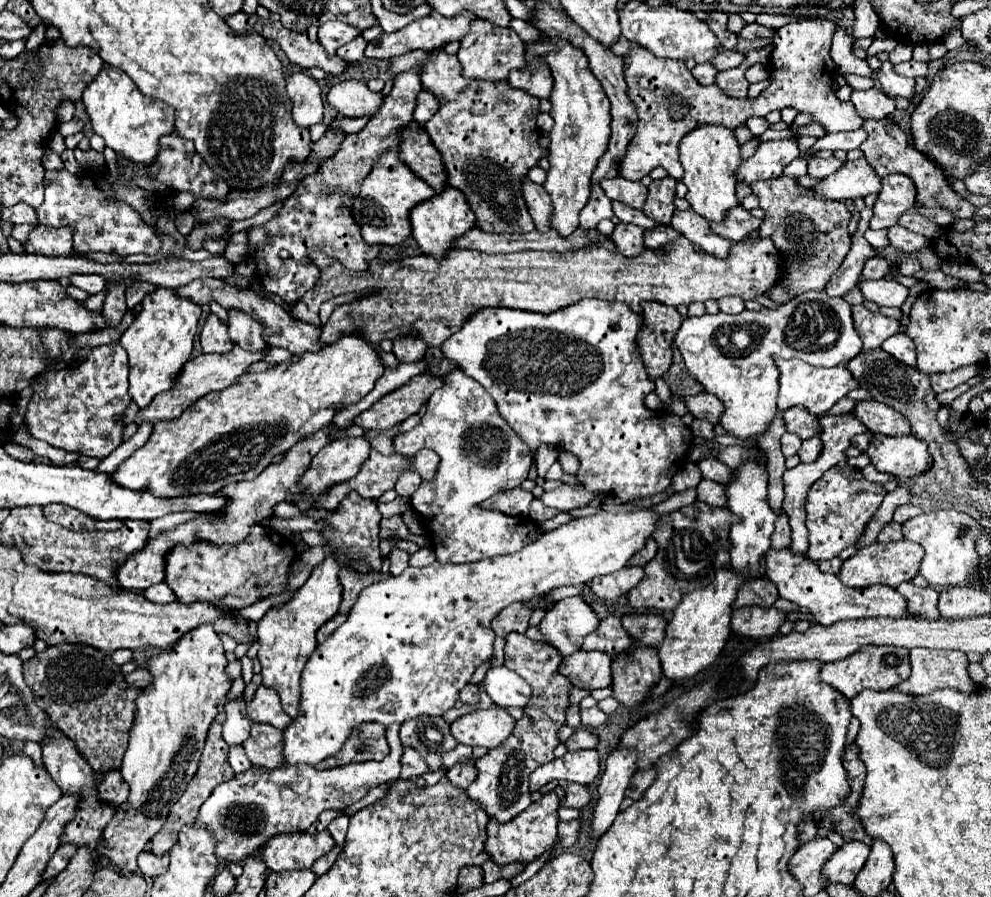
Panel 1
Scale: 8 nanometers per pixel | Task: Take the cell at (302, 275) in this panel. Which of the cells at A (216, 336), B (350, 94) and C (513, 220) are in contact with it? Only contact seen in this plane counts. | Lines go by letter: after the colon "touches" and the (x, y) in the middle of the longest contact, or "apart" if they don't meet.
A: apart
B: touches (380, 106)
C: touches (417, 75)

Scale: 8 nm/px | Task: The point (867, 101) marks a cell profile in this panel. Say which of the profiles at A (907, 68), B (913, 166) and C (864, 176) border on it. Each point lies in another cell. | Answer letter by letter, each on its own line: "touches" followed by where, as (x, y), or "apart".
A: apart
B: touches (875, 119)
C: apart

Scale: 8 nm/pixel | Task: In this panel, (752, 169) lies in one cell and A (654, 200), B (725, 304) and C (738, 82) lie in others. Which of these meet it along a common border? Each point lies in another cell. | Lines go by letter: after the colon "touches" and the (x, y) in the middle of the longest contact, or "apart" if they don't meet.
A: apart
B: apart
C: apart

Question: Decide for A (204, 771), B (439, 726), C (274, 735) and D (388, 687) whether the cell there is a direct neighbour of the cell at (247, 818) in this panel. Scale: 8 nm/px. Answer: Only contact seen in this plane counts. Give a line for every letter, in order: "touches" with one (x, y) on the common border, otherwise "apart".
A: touches (210, 795)
B: touches (399, 736)
C: touches (266, 768)
D: touches (299, 765)

